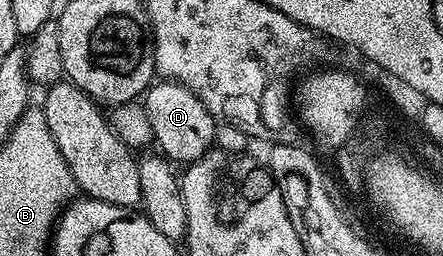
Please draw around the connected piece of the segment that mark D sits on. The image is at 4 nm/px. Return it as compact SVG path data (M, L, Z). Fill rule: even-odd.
M156 81L144 92L142 106L150 121L152 137L157 147L173 164L197 163L213 150L217 120L208 112L206 105L180 83Z

